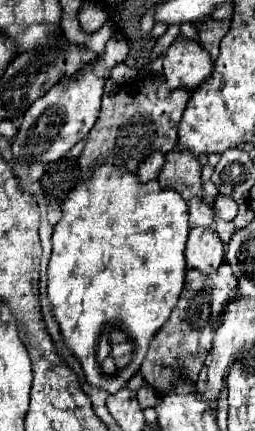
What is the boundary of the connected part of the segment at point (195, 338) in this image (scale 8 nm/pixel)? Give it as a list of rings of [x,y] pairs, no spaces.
[[[229,264],[219,266],[215,274],[201,274],[197,270],[187,270],[179,302],[173,308],[167,324],[153,338],[153,344],[149,346],[147,356],[141,364],[141,374],[145,382],[153,386],[159,394],[175,388],[173,382],[177,378],[187,378],[189,382],[197,382],[199,370],[203,368],[203,360],[211,348],[213,334],[223,320],[223,308],[235,296],[237,296],[237,278],[231,272]]]

